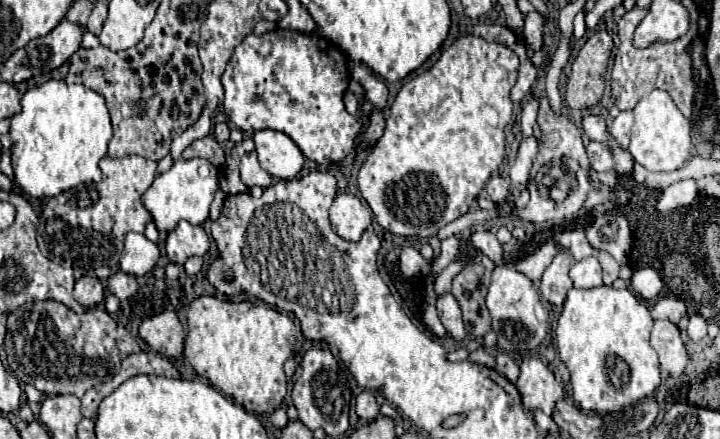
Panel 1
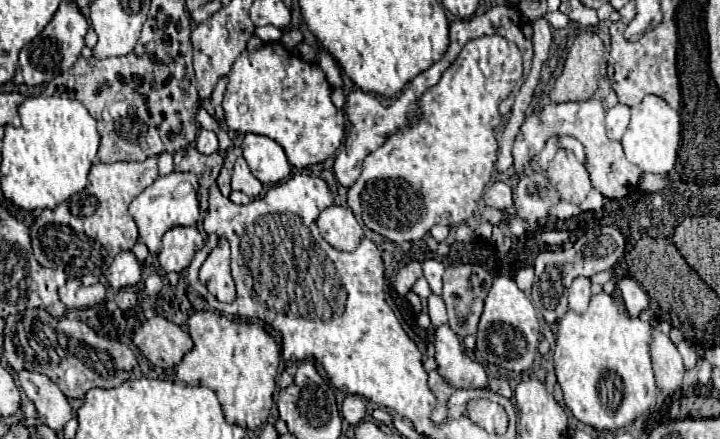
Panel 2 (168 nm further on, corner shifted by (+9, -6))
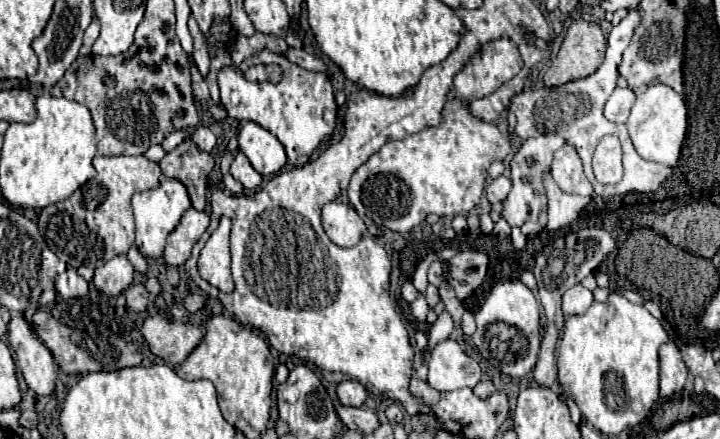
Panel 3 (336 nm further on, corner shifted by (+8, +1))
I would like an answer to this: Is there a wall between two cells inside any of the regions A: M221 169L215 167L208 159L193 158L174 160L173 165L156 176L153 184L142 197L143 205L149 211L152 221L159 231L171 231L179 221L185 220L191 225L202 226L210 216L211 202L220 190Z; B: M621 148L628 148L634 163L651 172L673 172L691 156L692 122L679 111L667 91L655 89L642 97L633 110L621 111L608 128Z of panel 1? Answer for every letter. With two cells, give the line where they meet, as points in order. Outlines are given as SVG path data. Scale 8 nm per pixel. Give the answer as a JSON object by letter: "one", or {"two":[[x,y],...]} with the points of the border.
{"A":"one","B":{"two":[[633,110],[630,129],[628,147]]}}

